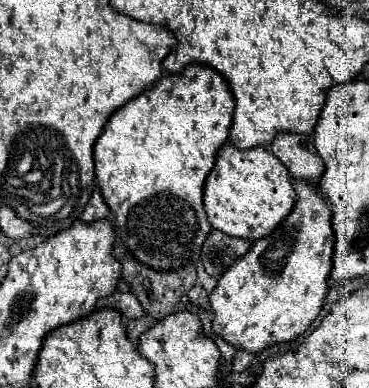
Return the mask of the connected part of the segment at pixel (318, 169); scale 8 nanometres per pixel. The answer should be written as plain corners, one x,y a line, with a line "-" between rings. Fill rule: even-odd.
278,132
270,144
270,152
288,168
294,178
320,182
324,174
324,162
314,148
312,136

